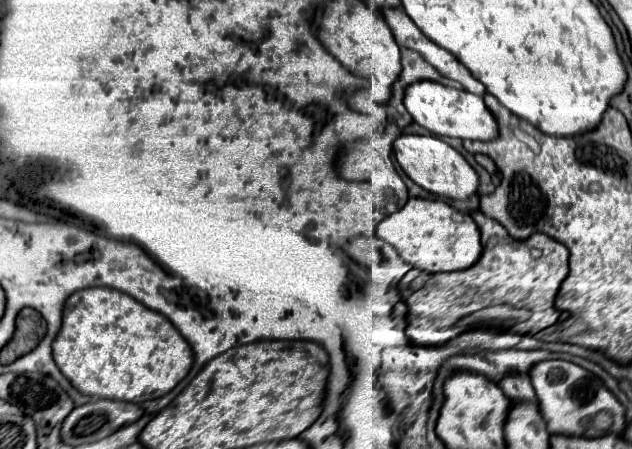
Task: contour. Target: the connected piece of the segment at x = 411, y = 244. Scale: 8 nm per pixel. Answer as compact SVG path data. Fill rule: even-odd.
M410 197L402 209L378 225L378 237L390 243L398 255L408 253L408 263L426 273L468 269L482 253L480 231L474 219L440 199Z

